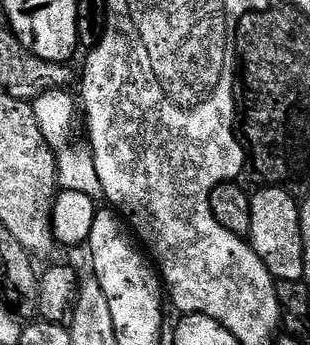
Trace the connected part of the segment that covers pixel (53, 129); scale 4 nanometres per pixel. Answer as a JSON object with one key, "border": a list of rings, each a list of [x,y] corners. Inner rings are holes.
{"border":[[[49,90],[33,99],[32,105],[36,124],[40,124],[40,132],[44,132],[44,140],[54,152],[54,159],[58,164],[58,184],[62,190],[84,192],[85,195],[100,202],[106,193],[96,171],[94,153],[90,150],[90,143],[84,133],[83,123],[80,121],[80,106],[75,95],[65,90]]]}

